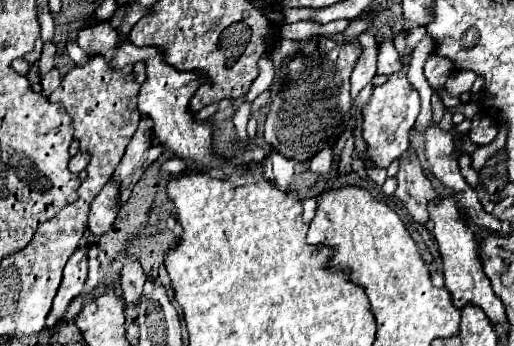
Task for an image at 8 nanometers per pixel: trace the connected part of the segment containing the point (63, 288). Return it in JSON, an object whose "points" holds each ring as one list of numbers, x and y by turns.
{"points":[[88,242,84,246,78,246,76,252,72,254,72,258,66,262,64,280,58,288,56,298,54,298,52,310,50,310,48,320,46,320,46,328,56,326,62,320,62,314,66,312,70,300,74,296,82,294,82,286,84,286,84,280,86,280,86,274,88,274,88,250,90,248,92,248,92,242]]}

